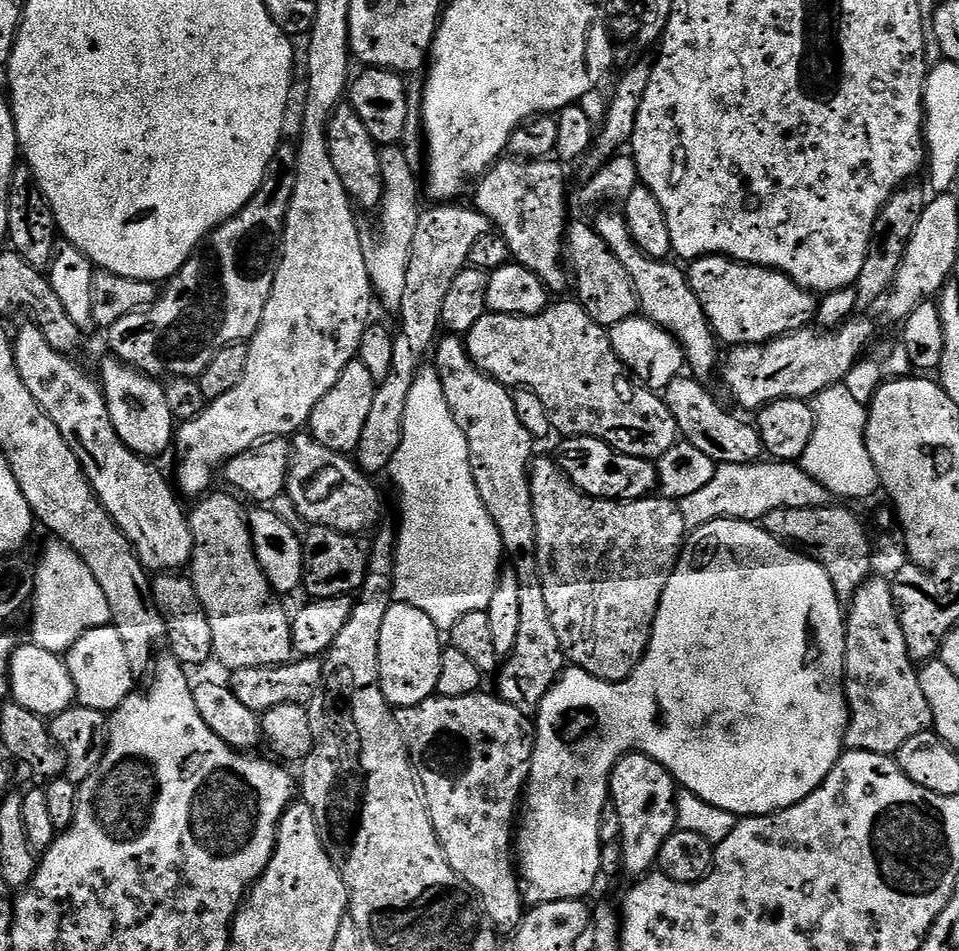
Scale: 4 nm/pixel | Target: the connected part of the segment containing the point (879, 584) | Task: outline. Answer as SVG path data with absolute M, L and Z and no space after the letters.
M870 578L856 592L850 605L846 610L846 654L844 655L844 694L848 697L848 735L846 744L849 749L857 752L873 752L874 754L882 754L883 756L892 756L900 751L906 742L910 742L910 738L914 738L914 734L922 734L932 728L932 711L926 702L926 694L922 694L922 686L920 685L920 673L917 665L910 658L910 654L906 650L906 634L902 634L902 626L900 625L900 616L896 613L896 600L892 596L892 584L889 581L876 580Z

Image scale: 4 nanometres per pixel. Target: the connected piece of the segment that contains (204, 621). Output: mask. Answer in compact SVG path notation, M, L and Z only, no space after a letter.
M184 574L157 575L152 580L152 597L164 619L166 648L168 644L167 651L171 656L178 658L178 662L189 669L213 663L216 655L214 633L210 630L206 610L202 610L202 602L198 602L198 590L194 590L191 579Z

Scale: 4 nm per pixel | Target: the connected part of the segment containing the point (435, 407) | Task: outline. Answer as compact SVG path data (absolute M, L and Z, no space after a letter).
M421 367L420 372L414 378L414 386L410 386L410 398L406 398L406 418L402 426L402 442L398 446L398 454L394 454L392 459L391 476L393 482L396 483L396 492L400 495L400 508L404 511L404 521L398 524L396 568L392 571L392 590L395 599L399 603L409 604L418 610L422 610L422 614L428 615L430 622L434 622L437 628L441 630L450 630L462 618L466 618L466 614L487 612L490 606L490 598L494 598L496 582L500 579L502 571L500 556L505 555L504 544L501 542L498 530L478 494L478 486L474 486L474 474L470 470L470 450L466 442L466 434L462 434L462 430L458 430L458 422L454 422L454 414L446 402L446 394L442 388L440 375L436 372L435 367Z

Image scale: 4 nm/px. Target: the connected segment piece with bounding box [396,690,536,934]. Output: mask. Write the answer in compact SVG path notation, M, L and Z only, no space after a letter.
M481 690L462 698L437 695L413 708L399 709L396 721L416 766L432 825L450 866L472 888L497 933L512 934L523 923L526 911L522 881L514 863L514 825L532 772L536 726L529 713L518 710L499 695L487 696L486 692Z

